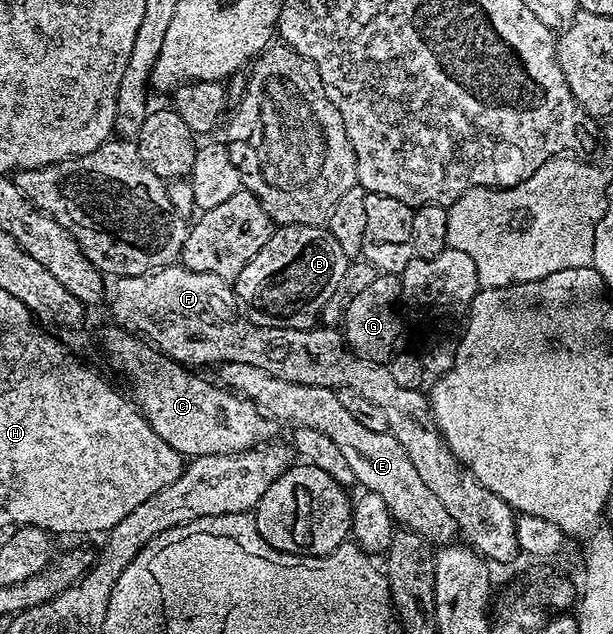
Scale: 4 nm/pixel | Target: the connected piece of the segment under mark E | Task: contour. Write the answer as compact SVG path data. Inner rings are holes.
M237 363L223 364L219 371L219 382L227 390L251 399L273 420L281 419L284 423L297 423L300 427L313 427L314 430L321 431L320 435L325 440L341 450L345 468L349 472L352 470L352 475L361 483L361 488L378 493L378 497L386 501L386 509L390 509L393 520L401 528L418 533L433 545L448 545L457 538L454 517L450 517L442 501L438 501L426 481L422 481L418 469L414 469L410 457L406 457L406 449L402 449L402 445L398 445L398 441L388 431L374 433L374 429L366 429L366 425L354 421L350 409L342 405L339 394L333 388L282 381L262 369Z

